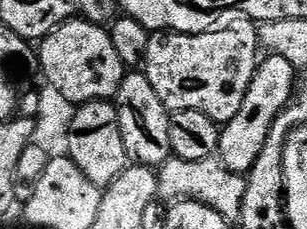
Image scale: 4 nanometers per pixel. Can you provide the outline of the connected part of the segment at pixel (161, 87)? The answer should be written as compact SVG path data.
M240 18L232 23L235 23L232 27L223 25L214 31L192 35L176 31L157 31L149 35L141 70L149 77L149 85L153 85L168 111L205 113L205 117L220 125L237 117L249 81L253 81L261 44L259 27L252 20Z

